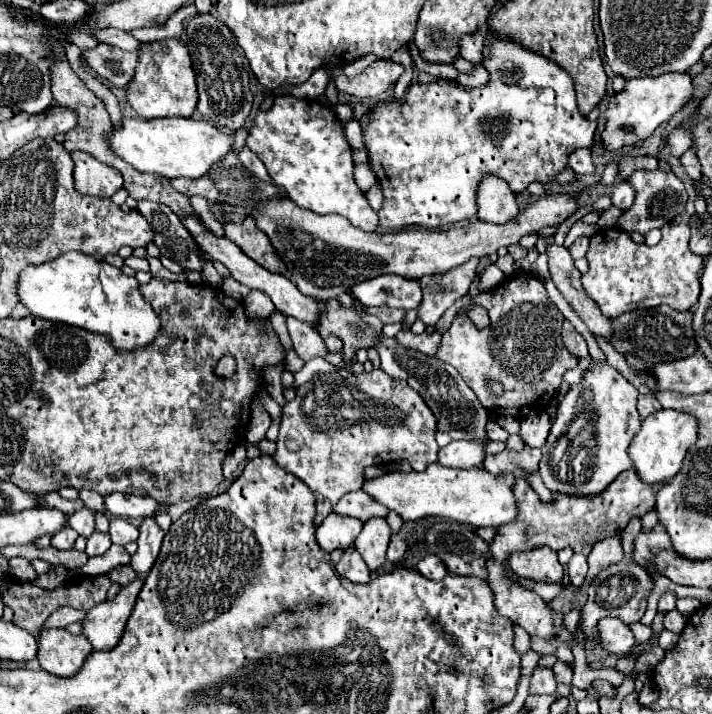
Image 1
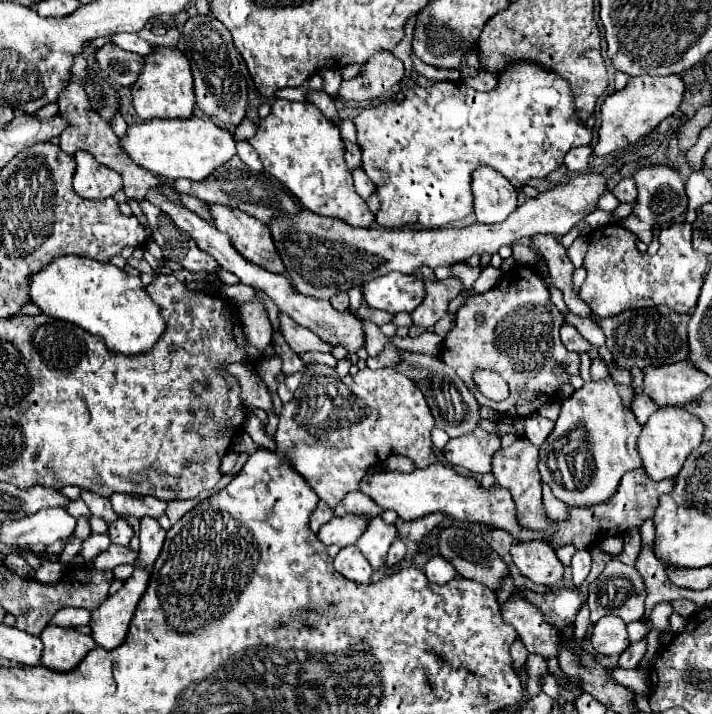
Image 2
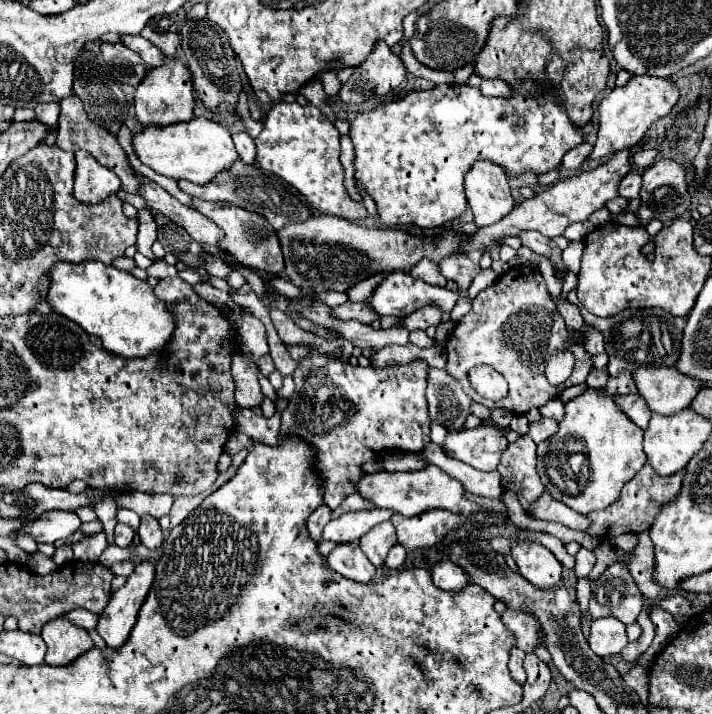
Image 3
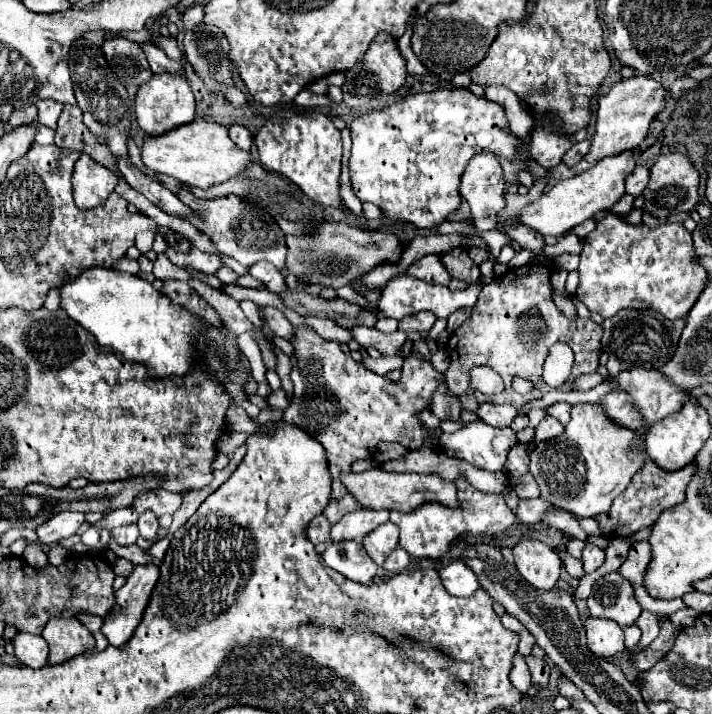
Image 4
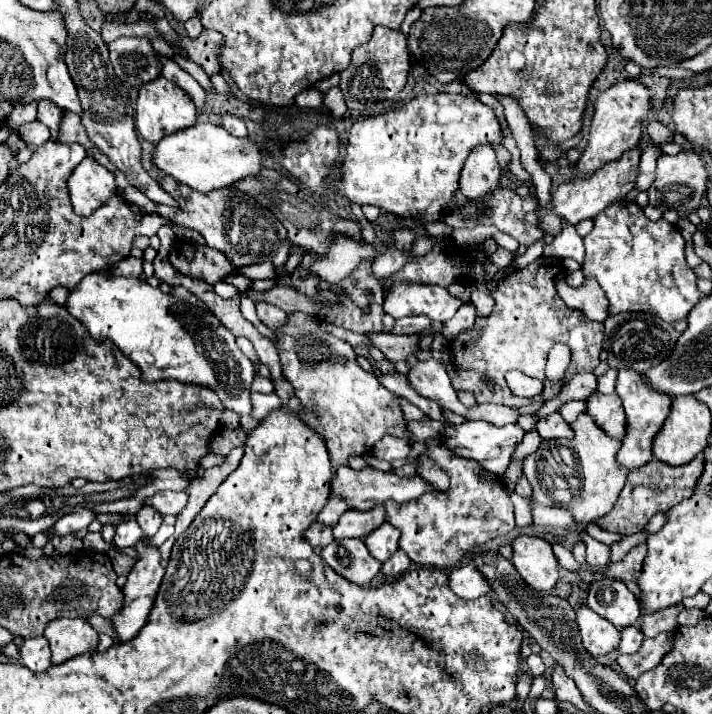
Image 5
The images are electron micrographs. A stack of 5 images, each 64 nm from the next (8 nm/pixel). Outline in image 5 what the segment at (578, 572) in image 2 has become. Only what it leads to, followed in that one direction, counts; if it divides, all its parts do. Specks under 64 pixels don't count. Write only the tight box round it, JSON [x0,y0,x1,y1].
[528,498,610,566]

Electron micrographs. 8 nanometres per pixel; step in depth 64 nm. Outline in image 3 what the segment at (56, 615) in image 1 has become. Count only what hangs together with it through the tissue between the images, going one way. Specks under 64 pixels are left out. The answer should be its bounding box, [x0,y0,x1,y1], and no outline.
[66,608,98,630]

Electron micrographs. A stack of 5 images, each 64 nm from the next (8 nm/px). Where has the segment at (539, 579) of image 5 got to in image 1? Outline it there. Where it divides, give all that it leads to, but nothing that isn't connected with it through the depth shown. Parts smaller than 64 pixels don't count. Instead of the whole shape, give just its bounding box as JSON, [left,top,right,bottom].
[510,548,562,582]

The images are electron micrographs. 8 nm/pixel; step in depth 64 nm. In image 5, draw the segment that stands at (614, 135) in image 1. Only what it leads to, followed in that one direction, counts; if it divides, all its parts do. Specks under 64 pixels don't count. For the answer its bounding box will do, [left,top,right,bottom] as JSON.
[572,80,650,180]

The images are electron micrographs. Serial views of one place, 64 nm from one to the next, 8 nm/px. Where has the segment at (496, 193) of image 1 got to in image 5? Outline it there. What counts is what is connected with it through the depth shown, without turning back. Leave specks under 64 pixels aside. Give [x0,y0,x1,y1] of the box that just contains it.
[460,144,500,200]

